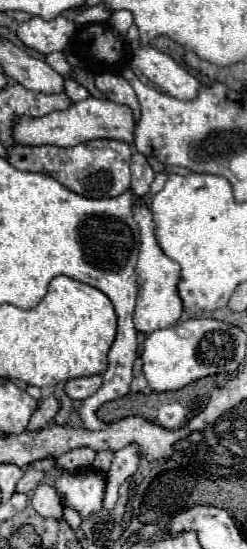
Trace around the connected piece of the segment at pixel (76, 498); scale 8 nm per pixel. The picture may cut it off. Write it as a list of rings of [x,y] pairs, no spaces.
[[[80,467],[74,473],[62,471],[54,487],[62,505],[78,511],[78,515],[86,519],[102,509],[106,473],[92,467]]]

